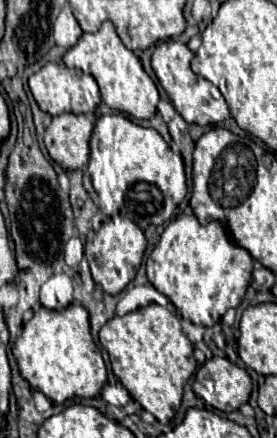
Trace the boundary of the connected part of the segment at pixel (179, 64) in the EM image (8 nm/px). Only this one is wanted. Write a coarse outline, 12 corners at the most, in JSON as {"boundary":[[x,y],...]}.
{"boundary":[[179,40],[157,44],[153,72],[187,124],[229,118],[219,88],[191,70]]}

